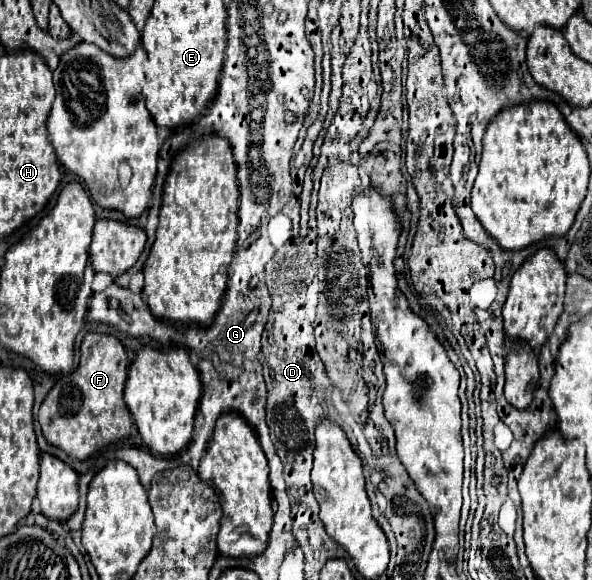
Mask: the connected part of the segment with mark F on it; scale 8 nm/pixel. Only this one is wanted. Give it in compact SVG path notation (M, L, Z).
M86 334L80 346L80 364L70 382L54 384L40 406L38 422L44 438L72 458L84 460L98 448L130 436L132 416L122 398L128 366L130 358L116 336Z

